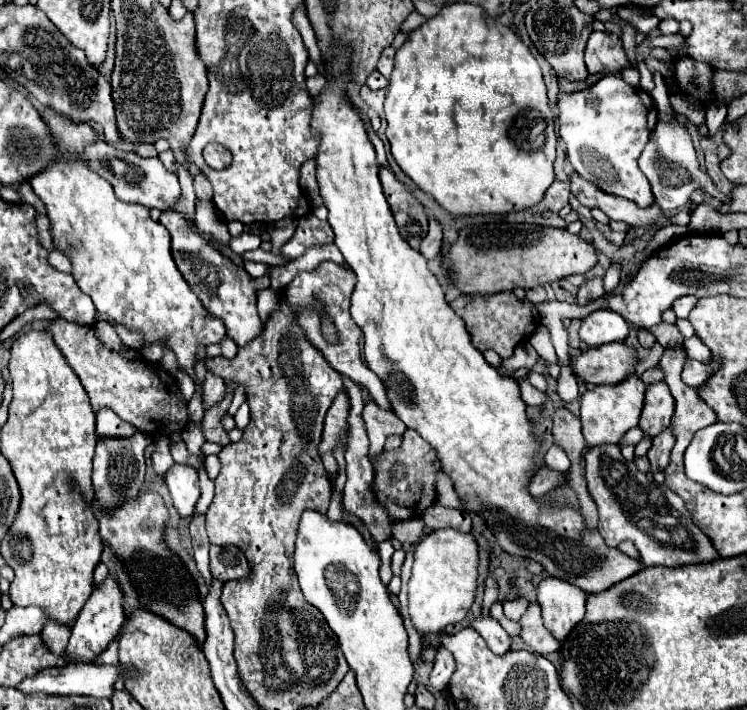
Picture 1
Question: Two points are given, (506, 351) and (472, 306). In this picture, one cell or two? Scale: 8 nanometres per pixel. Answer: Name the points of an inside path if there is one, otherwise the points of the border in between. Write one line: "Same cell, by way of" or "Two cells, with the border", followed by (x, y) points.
Same cell, by way of (497, 344)

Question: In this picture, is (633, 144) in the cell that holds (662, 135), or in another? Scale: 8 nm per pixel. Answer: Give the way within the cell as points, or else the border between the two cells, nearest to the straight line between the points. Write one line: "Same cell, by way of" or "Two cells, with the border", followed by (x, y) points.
Two cells, with the border (655, 204), (655, 197), (652, 193), (650, 182), (642, 173), (638, 159), (646, 148), (650, 135), (660, 119)

